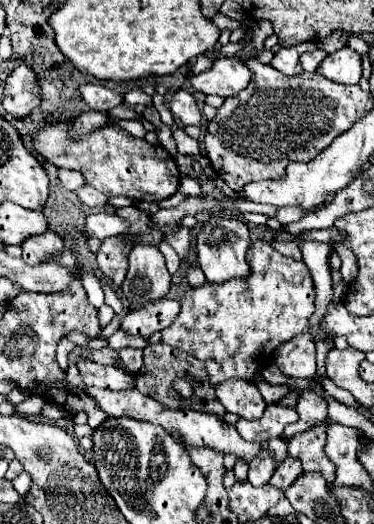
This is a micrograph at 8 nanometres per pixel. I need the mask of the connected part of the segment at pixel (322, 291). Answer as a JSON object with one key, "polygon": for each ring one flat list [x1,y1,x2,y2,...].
{"polygon":[[301,241,297,243,297,247,303,253,303,263,309,267,309,273,313,277,313,285,315,285,315,313,311,317,311,327,313,327,313,339,321,341,329,335,319,331,319,323,327,311,327,305,333,299,333,285,331,285,331,273,329,273,329,257,335,251,331,245,325,243,317,243,317,241]]}

